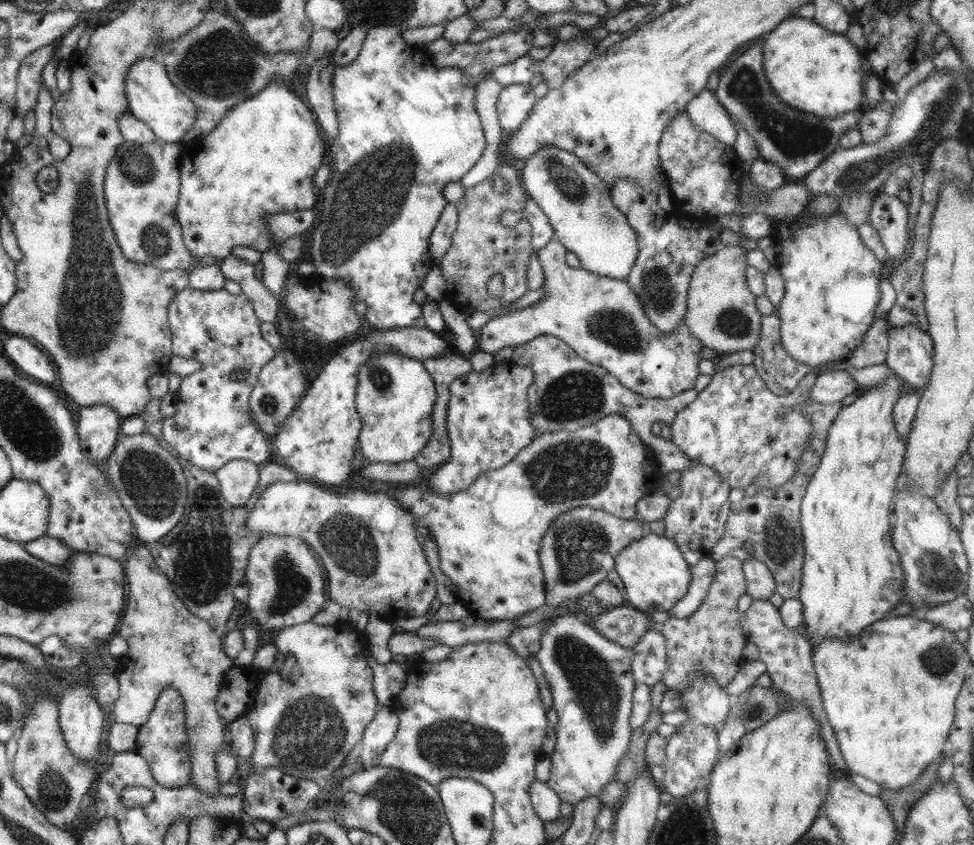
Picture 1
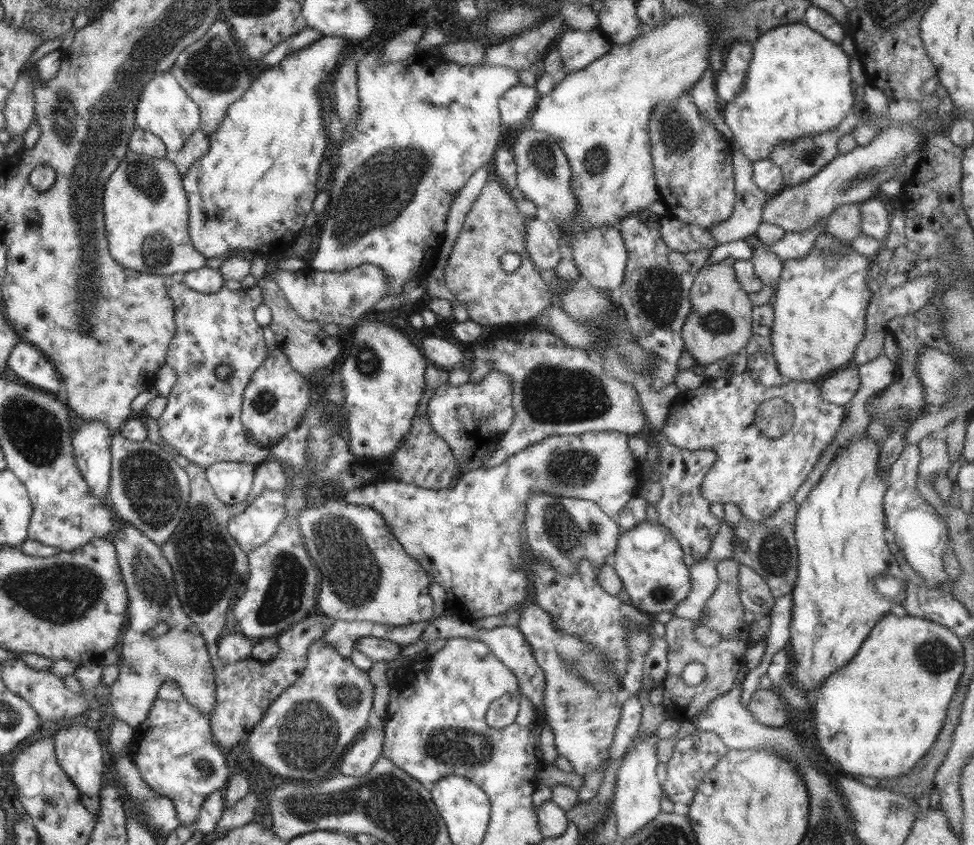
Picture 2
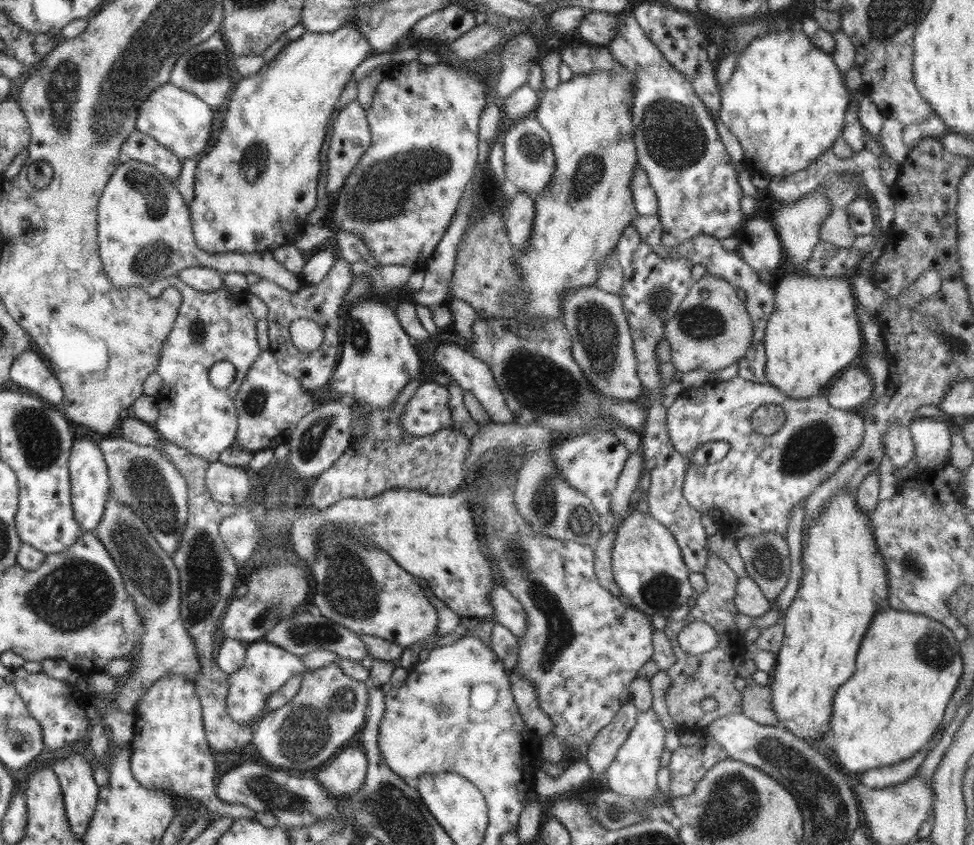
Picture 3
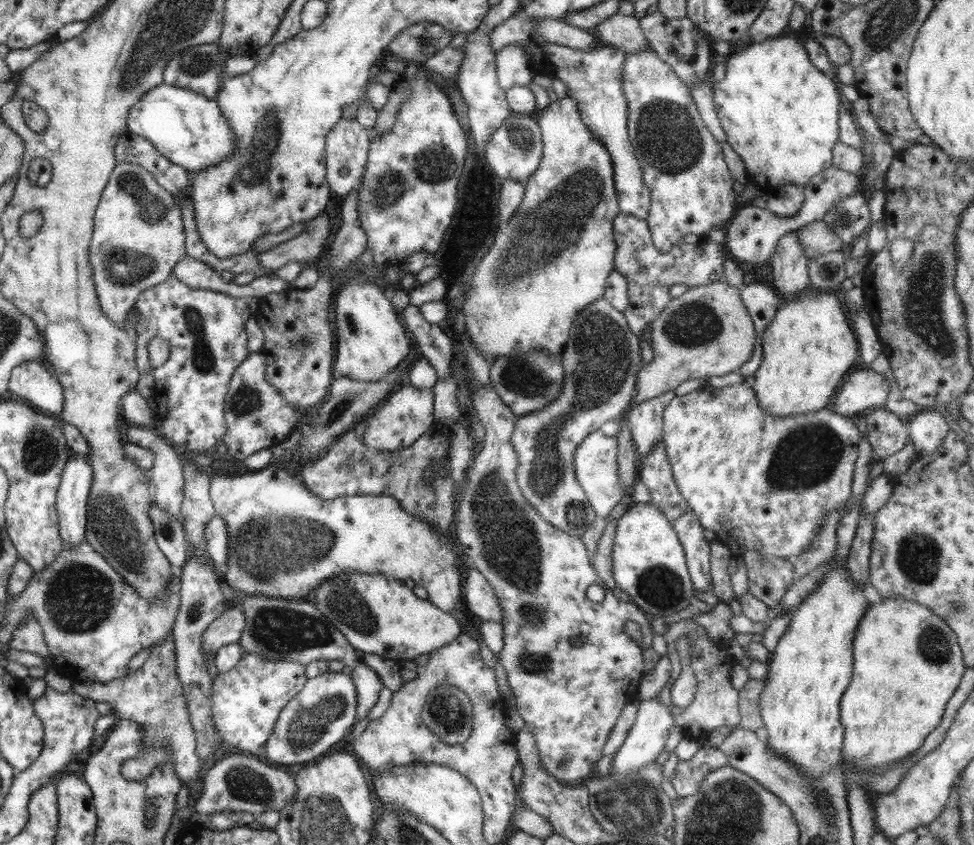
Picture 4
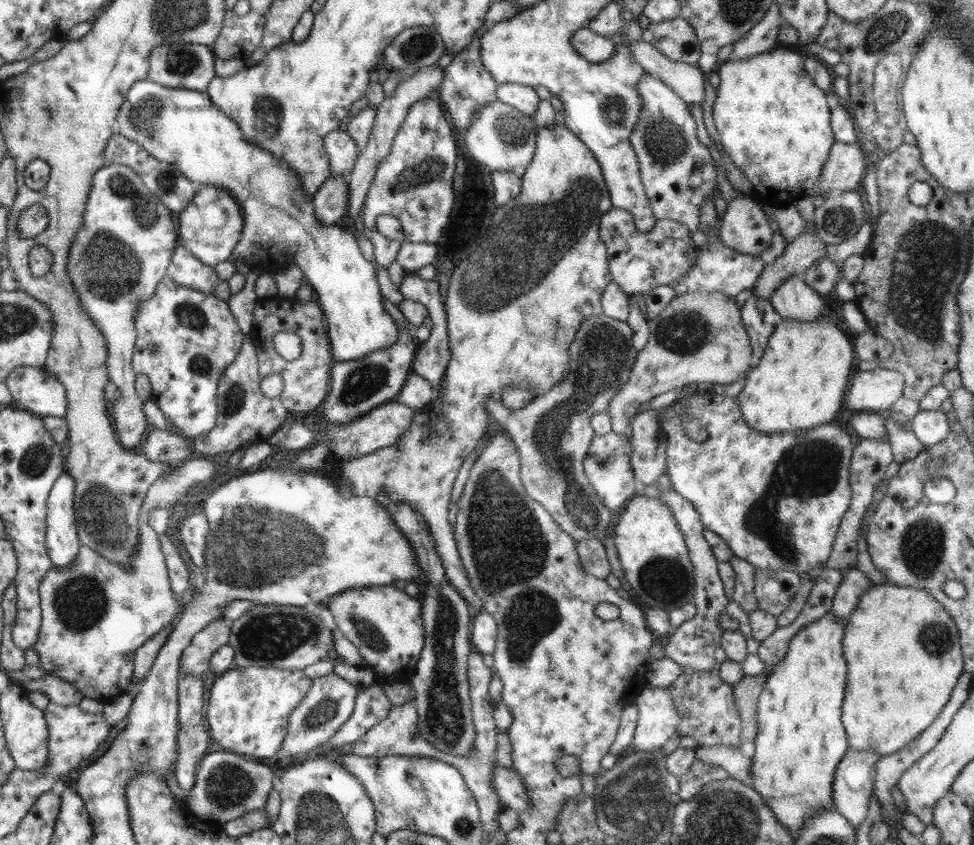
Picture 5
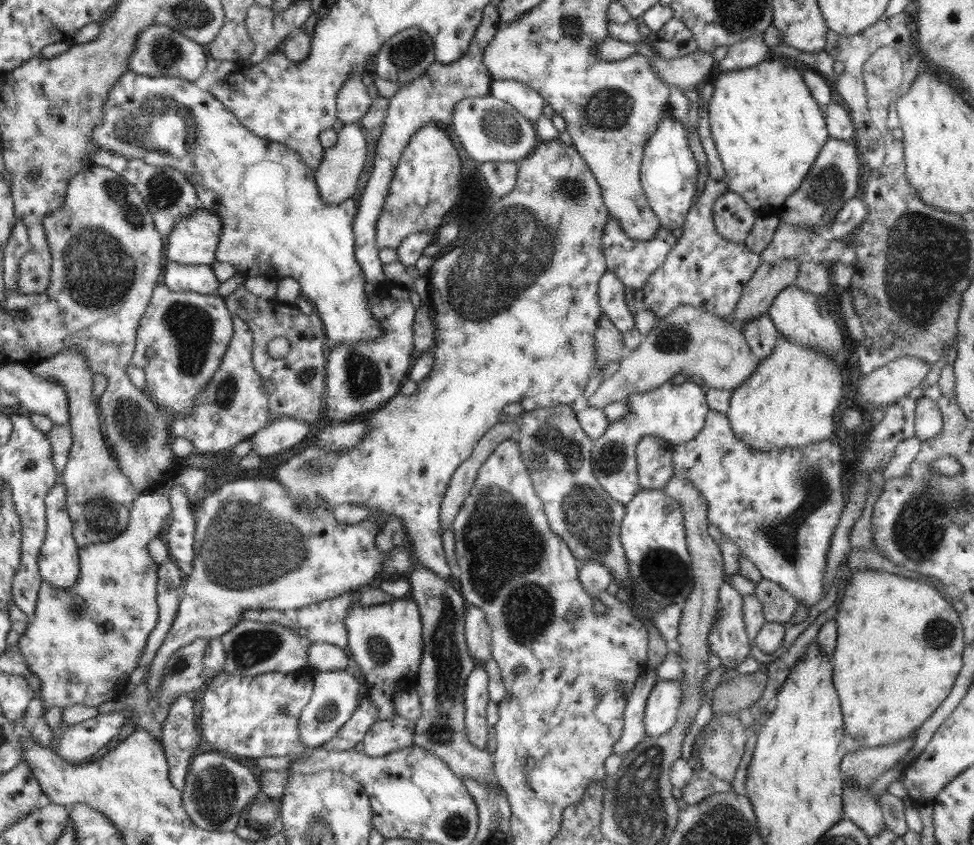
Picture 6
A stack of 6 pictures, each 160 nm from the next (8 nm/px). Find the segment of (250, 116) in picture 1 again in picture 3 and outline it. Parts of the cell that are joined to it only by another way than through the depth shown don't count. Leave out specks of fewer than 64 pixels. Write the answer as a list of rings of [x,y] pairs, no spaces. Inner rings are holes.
[[[348,21],[338,27],[334,32],[315,33],[306,31],[300,39],[289,42],[282,47],[273,61],[265,61],[264,66],[252,76],[244,77],[240,80],[226,104],[226,114],[224,122],[219,126],[219,130],[214,134],[210,143],[210,148],[200,158],[196,168],[194,179],[194,198],[192,199],[189,211],[191,214],[191,228],[196,246],[209,253],[255,253],[262,251],[273,252],[279,246],[294,243],[295,237],[303,227],[306,226],[308,214],[316,208],[316,186],[321,173],[320,149],[326,138],[326,128],[334,112],[334,105],[339,101],[339,97],[350,78],[352,72],[360,66],[374,52],[368,44],[366,38],[357,29],[354,21]]]

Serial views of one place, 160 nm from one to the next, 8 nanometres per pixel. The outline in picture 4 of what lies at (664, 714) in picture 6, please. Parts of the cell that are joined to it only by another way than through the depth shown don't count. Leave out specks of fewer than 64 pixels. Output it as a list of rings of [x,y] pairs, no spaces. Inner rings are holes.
[[[657,698],[637,701],[637,703],[635,724],[628,731],[628,736],[622,746],[612,756],[612,768],[619,775],[631,776],[632,773],[638,772],[647,764],[656,762],[658,755],[664,751],[670,728],[674,726],[672,714],[668,712],[667,706],[663,705]]]

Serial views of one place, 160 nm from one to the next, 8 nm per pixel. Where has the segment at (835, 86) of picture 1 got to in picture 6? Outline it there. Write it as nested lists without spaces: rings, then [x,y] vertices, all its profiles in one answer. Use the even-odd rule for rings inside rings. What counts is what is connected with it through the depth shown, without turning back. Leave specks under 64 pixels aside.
[[[767,59],[756,66],[751,66],[742,70],[728,70],[721,72],[714,81],[712,99],[709,101],[708,113],[710,116],[710,131],[715,147],[717,148],[722,167],[726,176],[728,191],[739,194],[759,215],[777,214],[789,194],[792,194],[797,186],[808,176],[810,168],[814,165],[818,153],[826,140],[830,138],[830,133],[826,129],[825,115],[822,115],[816,99],[812,97],[811,90],[808,90],[800,72],[791,65],[782,63],[781,59]]]

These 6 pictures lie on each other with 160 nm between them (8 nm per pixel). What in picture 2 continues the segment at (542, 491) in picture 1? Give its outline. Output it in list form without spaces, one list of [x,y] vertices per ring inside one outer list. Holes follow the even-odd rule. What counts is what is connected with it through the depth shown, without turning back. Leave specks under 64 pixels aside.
[[[602,430],[590,431],[579,435],[556,435],[553,434],[540,442],[534,442],[530,446],[524,448],[520,452],[513,454],[504,462],[493,468],[477,468],[464,472],[455,483],[442,490],[425,489],[421,486],[416,486],[412,483],[400,482],[395,478],[388,478],[384,480],[376,480],[362,488],[351,490],[342,498],[348,504],[360,504],[373,508],[379,512],[385,520],[387,526],[392,531],[392,534],[398,539],[402,548],[412,557],[418,561],[418,564],[428,573],[434,583],[438,583],[446,591],[446,606],[457,614],[460,618],[464,618],[469,622],[478,621],[485,617],[497,616],[506,614],[510,608],[518,609],[526,603],[532,602],[532,575],[527,570],[526,557],[526,542],[524,541],[523,524],[525,521],[525,502],[536,493],[544,493],[552,495],[553,497],[577,498],[582,500],[589,500],[595,502],[608,516],[615,517],[630,498],[637,496],[640,484],[644,482],[642,472],[637,472],[638,467],[642,464],[635,461],[628,446],[628,435],[626,433],[618,432],[617,430]]]

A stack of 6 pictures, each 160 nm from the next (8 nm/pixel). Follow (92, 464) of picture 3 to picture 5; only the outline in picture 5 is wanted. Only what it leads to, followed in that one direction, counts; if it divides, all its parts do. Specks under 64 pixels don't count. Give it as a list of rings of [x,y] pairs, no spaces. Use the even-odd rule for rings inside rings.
[[[65,472],[52,485],[47,498],[47,529],[45,532],[48,556],[53,566],[70,566],[79,554],[79,538],[73,507],[76,483]]]

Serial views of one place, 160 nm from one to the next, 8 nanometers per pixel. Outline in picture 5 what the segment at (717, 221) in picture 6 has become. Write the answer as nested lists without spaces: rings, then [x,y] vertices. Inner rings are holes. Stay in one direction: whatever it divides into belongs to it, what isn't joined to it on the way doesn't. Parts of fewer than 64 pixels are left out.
[[[753,195],[736,197],[727,202],[724,216],[718,220],[718,234],[724,246],[757,257],[771,246],[775,231],[775,225],[770,223],[768,210],[764,210]]]

